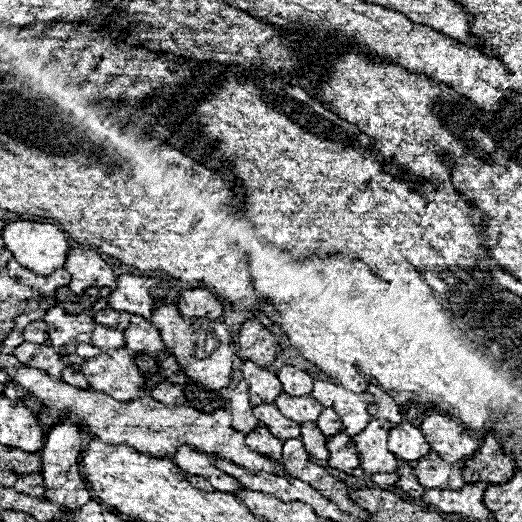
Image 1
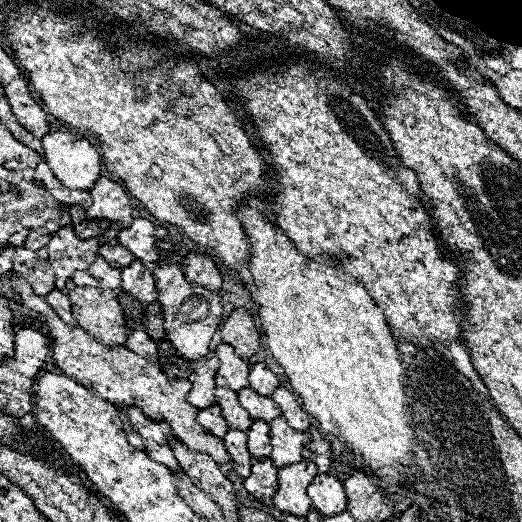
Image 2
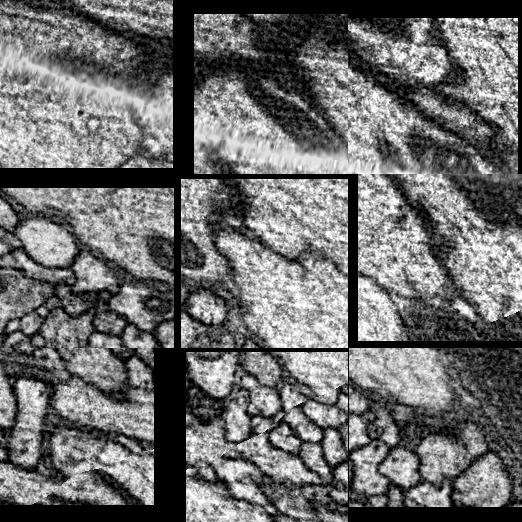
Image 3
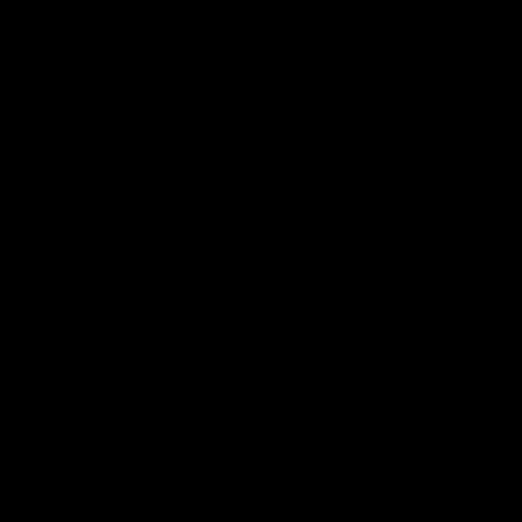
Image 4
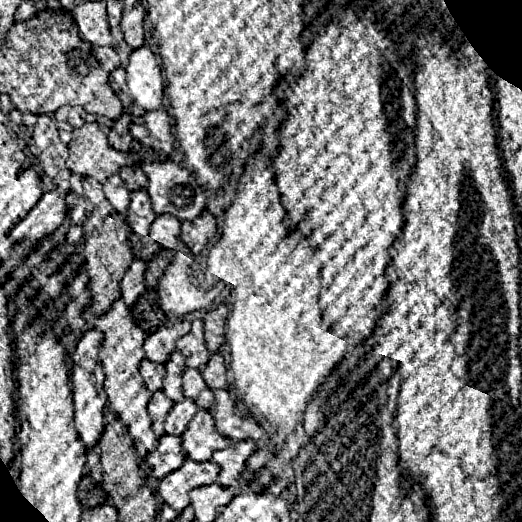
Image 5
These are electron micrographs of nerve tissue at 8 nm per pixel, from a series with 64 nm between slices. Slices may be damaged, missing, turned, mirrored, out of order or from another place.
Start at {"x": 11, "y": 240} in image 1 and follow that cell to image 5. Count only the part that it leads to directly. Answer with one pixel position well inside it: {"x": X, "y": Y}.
{"x": 145, "y": 86}

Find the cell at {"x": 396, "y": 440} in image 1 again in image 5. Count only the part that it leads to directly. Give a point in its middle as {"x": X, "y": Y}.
{"x": 205, "y": 502}

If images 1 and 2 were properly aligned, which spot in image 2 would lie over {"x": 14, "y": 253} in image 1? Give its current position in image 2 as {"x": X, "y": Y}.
{"x": 45, "y": 157}

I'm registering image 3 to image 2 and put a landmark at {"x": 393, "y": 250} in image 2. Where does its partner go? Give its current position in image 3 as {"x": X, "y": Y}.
{"x": 388, "y": 234}

